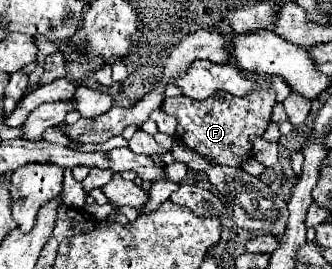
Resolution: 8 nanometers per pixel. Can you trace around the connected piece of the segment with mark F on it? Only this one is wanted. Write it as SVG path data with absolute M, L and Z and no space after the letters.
M258 87L248 97L234 97L223 91L202 101L194 101L192 97L166 97L162 111L176 117L176 139L180 143L198 151L214 165L240 167L246 159L254 157L250 137L260 137L266 131L274 103L274 91L268 87Z

